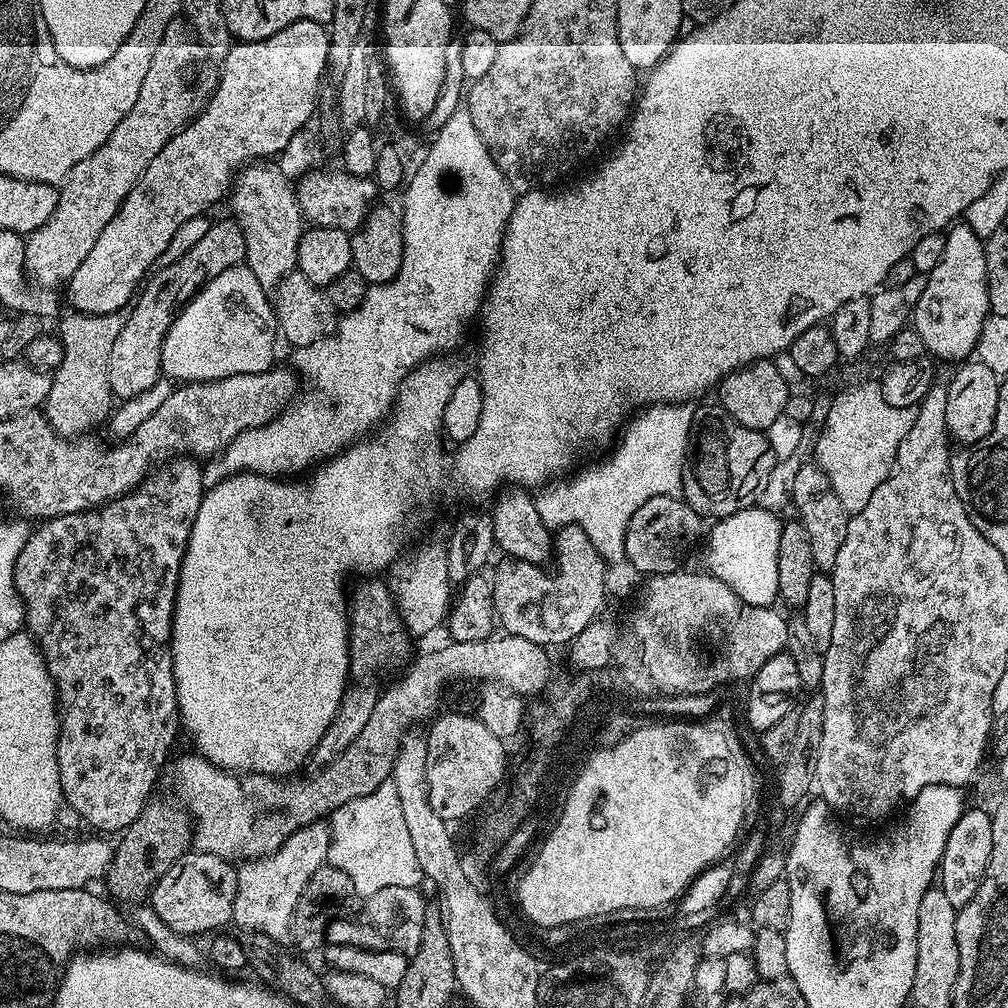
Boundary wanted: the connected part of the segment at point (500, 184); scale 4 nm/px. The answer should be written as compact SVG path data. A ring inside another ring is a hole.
M460 106L457 112L445 118L444 125L428 144L426 162L418 166L403 192L402 270L398 270L389 284L371 285L366 298L362 298L362 306L343 313L334 331L323 340L291 353L291 367L312 392L301 391L273 420L238 434L223 452L209 459L208 468L206 464L203 469L205 485L221 484L226 477L240 472L288 478L293 475L291 472L311 469L337 452L343 452L349 444L367 437L391 413L400 384L419 364L448 354L451 348L459 346L468 320L477 319L484 303L484 293L488 291L500 259L500 247L514 203L512 186L502 170L498 170L490 150L486 150L486 142L482 142L482 134L478 134L467 107Z

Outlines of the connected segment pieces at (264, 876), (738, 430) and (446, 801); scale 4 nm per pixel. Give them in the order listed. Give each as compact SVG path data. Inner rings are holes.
M327 823L309 824L293 834L274 855L241 863L236 873L236 898L232 911L235 927L240 927L238 929L245 933L260 932L279 942L287 941L292 931L294 910L298 906L298 898L302 898L302 890L306 890L306 882L310 882L310 878L314 878L314 874L328 864L331 837L332 830Z
M719 403L704 404L692 413L690 438L688 439L688 459L684 464L684 492L682 499L703 518L723 518L753 507L756 500L768 488L772 480L772 471L778 467L774 450L763 432L755 432L742 422L738 422Z
M452 710L449 716L439 715L432 723L432 729L426 732L426 739L428 742L428 749L426 750L426 782L428 783L428 793L430 794L430 806L434 806L434 814L438 814L438 818L449 822L460 820L463 816L468 816L476 807L483 801L489 799L490 789L496 784L496 778L502 776L502 772L506 767L504 761L504 748L506 748L505 741L500 740L494 734L490 734L490 730L483 724L483 722L475 715L464 716L458 710Z

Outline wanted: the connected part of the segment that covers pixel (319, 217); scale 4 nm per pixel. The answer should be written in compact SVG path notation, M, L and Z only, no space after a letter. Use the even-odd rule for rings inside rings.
M308 171L295 181L294 187L300 212L309 225L330 230L342 230L349 234L359 232L368 213L378 200L376 181L372 176L356 176L353 172Z

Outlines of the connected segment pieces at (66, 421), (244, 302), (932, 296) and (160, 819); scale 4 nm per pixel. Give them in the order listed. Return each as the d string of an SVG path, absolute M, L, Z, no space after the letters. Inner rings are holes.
M123 311L85 316L71 314L60 324L58 335L64 345L62 362L52 377L50 394L44 403L44 413L49 424L60 436L76 438L89 433L96 424L111 413L114 397L110 390L110 349L118 339L124 325Z
M237 266L222 270L222 274L218 274L209 284L204 285L204 287L201 288L179 312L177 312L174 323L168 327L168 332L164 336L164 345L160 351L160 366L166 373L167 379L172 382L199 382L202 380L221 380L222 378L230 378L234 372L265 371L266 366L273 363L272 332L274 336L274 304L271 299L264 300L264 296L266 296L266 290L261 284L256 283L254 274L247 266Z
M956 222L947 229L944 241L946 250L942 254L942 262L934 266L934 270L928 275L926 290L922 298L910 312L910 324L922 334L922 342L929 353L933 352L940 360L956 360L964 362L975 353L976 343L982 331L983 323L990 315L988 306L988 271L986 270L986 258L984 257L985 241L970 230L970 226L963 222Z
M149 799L142 814L130 827L125 828L115 845L112 861L108 867L106 885L113 901L140 906L151 897L152 888L174 867L177 860L193 847L192 817L179 803L168 800Z

